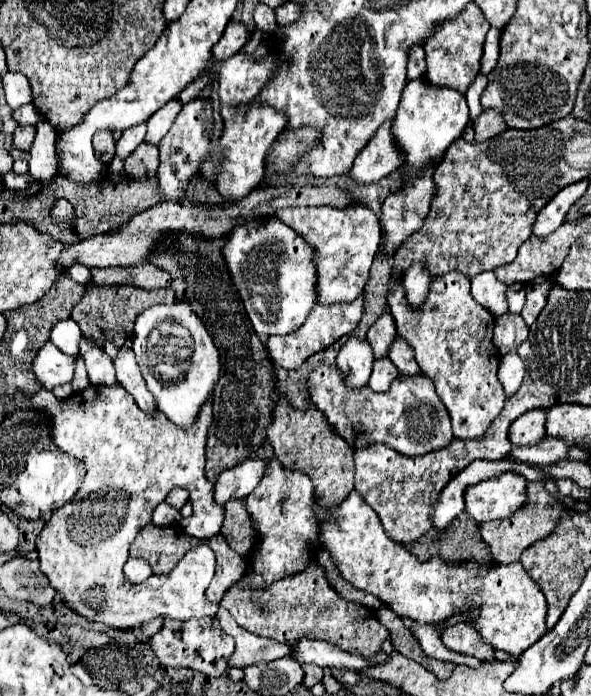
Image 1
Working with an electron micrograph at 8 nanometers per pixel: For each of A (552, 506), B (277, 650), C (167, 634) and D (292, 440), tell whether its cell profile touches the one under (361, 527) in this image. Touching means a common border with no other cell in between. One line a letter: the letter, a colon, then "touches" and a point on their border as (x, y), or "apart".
A: touches (505, 564)
B: apart
C: apart
D: touches (312, 484)

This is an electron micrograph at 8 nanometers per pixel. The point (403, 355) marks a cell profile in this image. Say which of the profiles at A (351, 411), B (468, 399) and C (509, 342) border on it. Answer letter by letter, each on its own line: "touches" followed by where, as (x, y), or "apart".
A: touches (409, 375)
B: touches (412, 350)
C: apart

